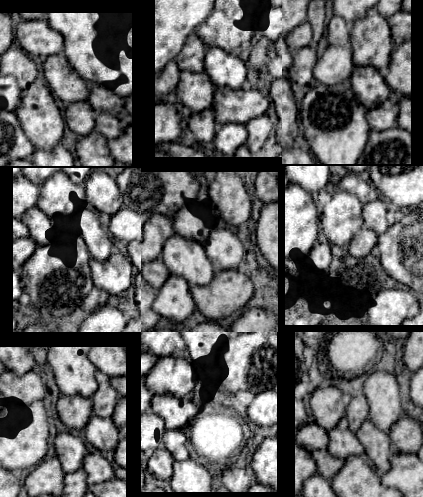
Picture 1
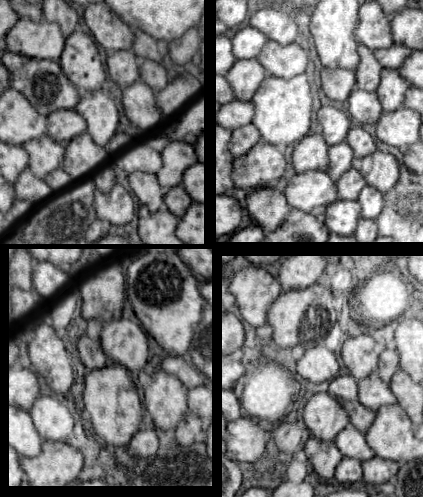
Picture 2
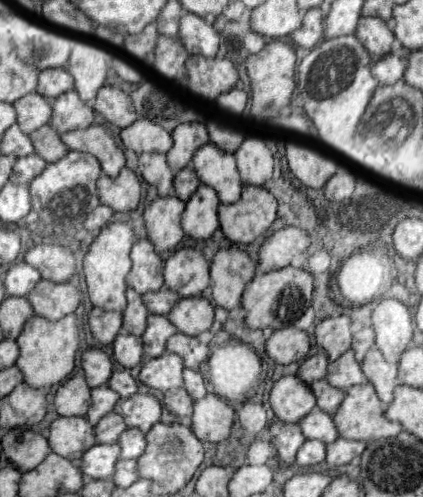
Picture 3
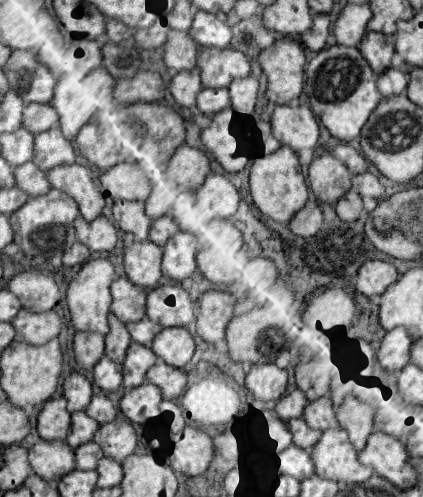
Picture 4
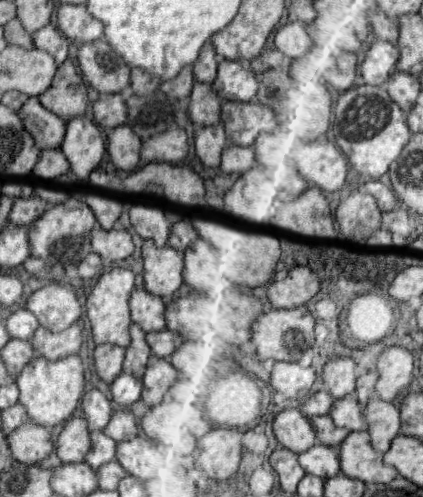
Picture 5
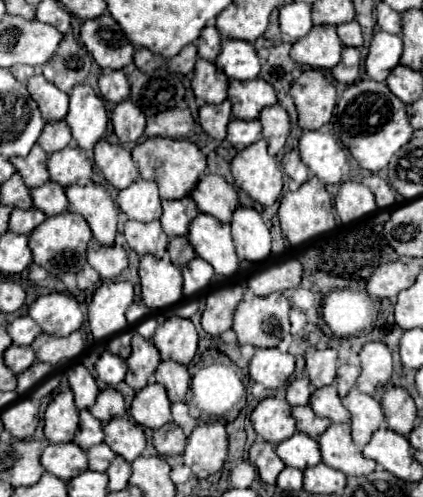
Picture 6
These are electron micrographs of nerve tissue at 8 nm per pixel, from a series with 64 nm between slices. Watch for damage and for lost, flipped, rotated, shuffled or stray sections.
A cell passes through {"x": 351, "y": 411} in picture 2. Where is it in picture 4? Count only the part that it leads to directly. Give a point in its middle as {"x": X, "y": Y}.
{"x": 306, "y": 439}

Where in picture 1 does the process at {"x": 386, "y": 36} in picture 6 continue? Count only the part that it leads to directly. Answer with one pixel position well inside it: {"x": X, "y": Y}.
{"x": 336, "y": 67}

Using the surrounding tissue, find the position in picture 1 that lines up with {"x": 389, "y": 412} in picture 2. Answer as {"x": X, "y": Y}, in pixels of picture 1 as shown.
{"x": 358, "y": 459}

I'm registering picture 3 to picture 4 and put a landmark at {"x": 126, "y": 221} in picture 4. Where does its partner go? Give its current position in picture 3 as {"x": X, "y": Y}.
{"x": 151, "y": 173}

